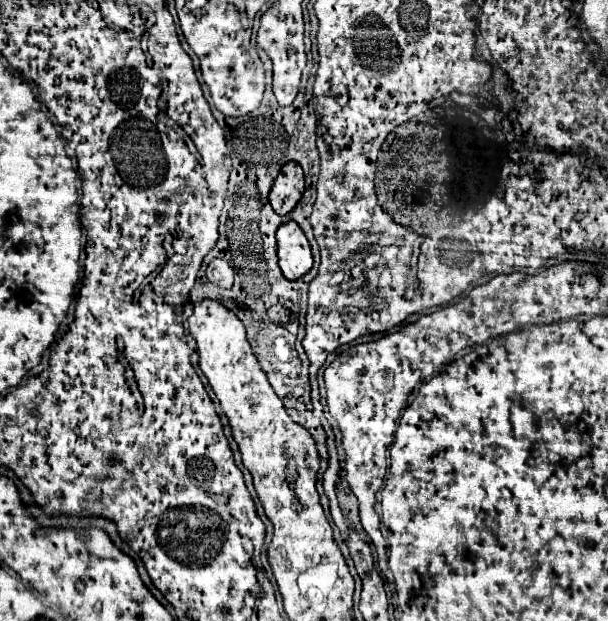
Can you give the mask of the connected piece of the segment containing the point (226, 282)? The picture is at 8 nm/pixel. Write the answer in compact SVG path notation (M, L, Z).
M211 259L207 265L207 279L219 287L229 289L233 285L233 267L225 259Z

